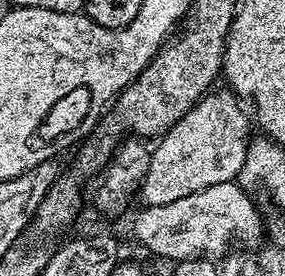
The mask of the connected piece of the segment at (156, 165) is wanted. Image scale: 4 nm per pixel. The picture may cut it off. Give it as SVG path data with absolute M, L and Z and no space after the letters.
M211 91L201 97L168 132L157 138L158 146L153 146L150 166L140 186L143 206L167 205L204 187L237 178L252 140L252 121L247 110L242 110L243 102L233 92L225 92Z

